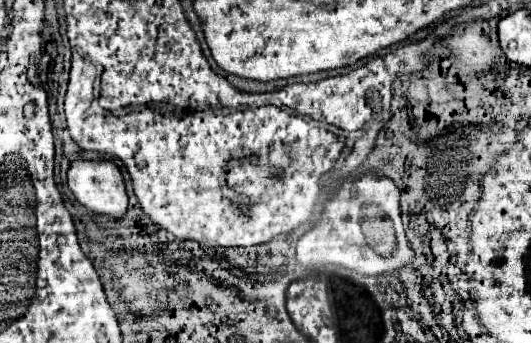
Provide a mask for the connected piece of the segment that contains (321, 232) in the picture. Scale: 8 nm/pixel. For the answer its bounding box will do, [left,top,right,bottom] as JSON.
[297,173,413,275]

